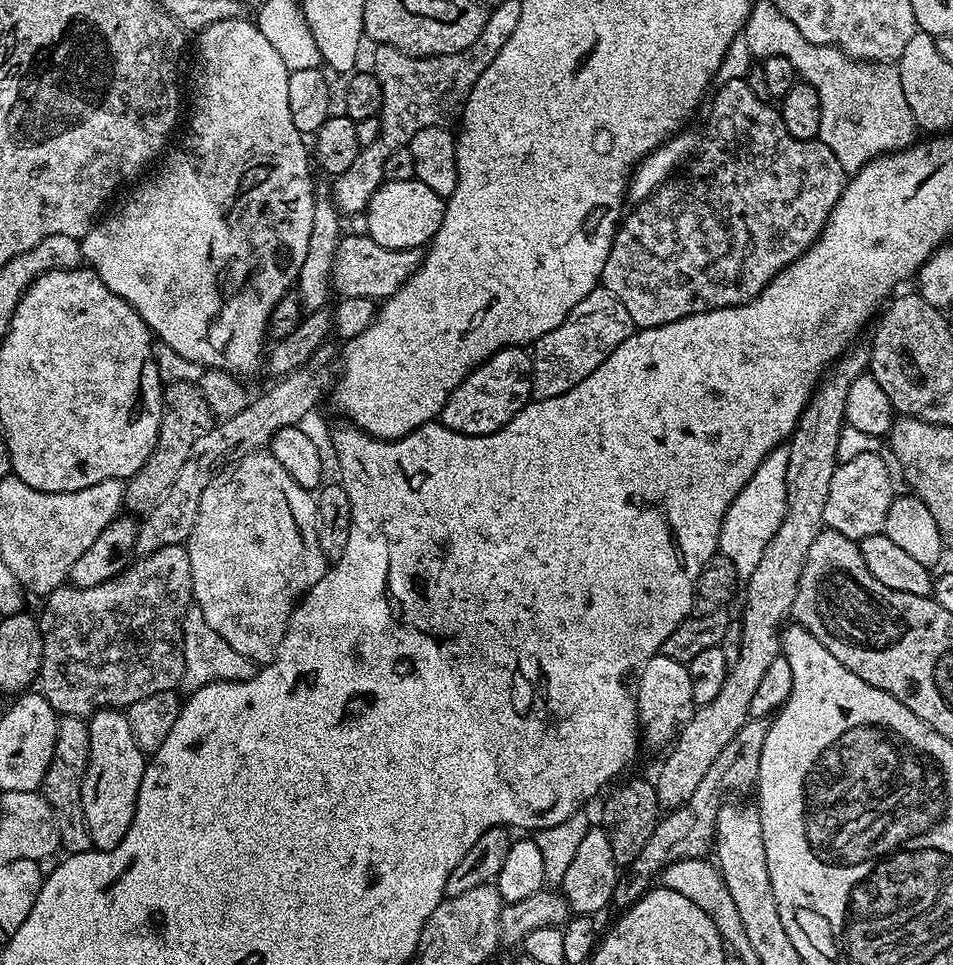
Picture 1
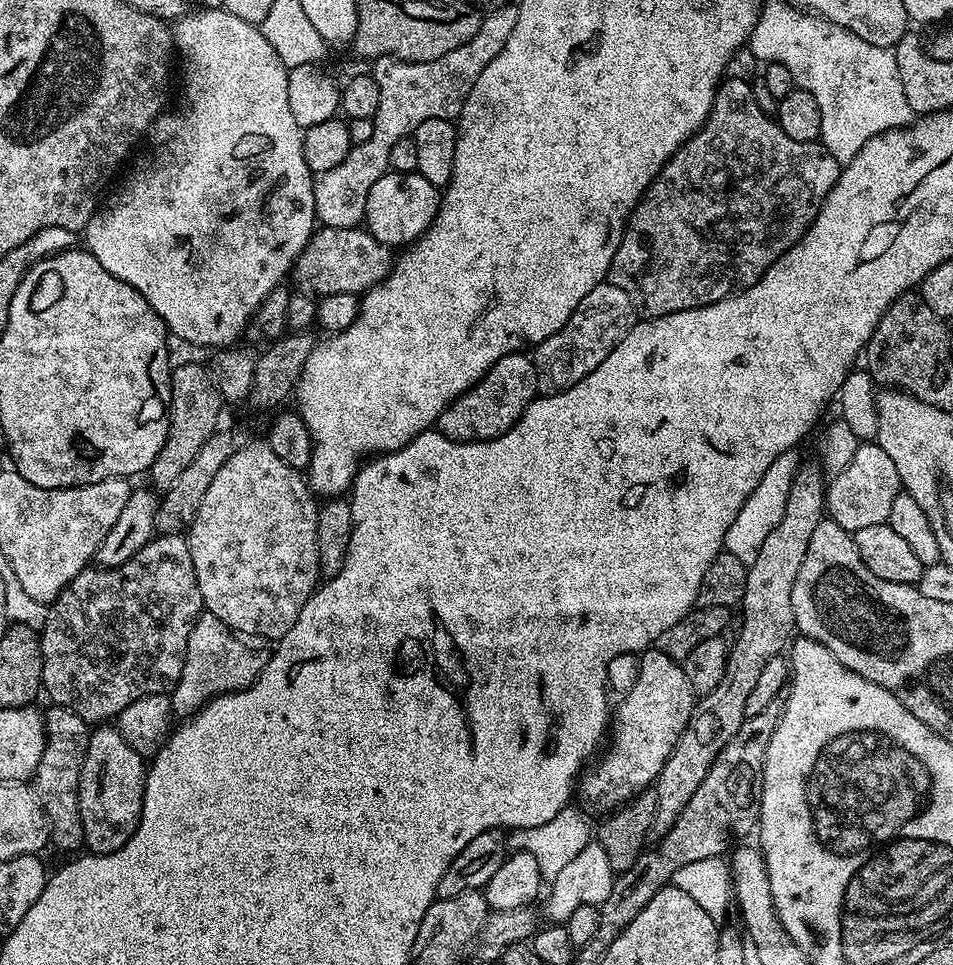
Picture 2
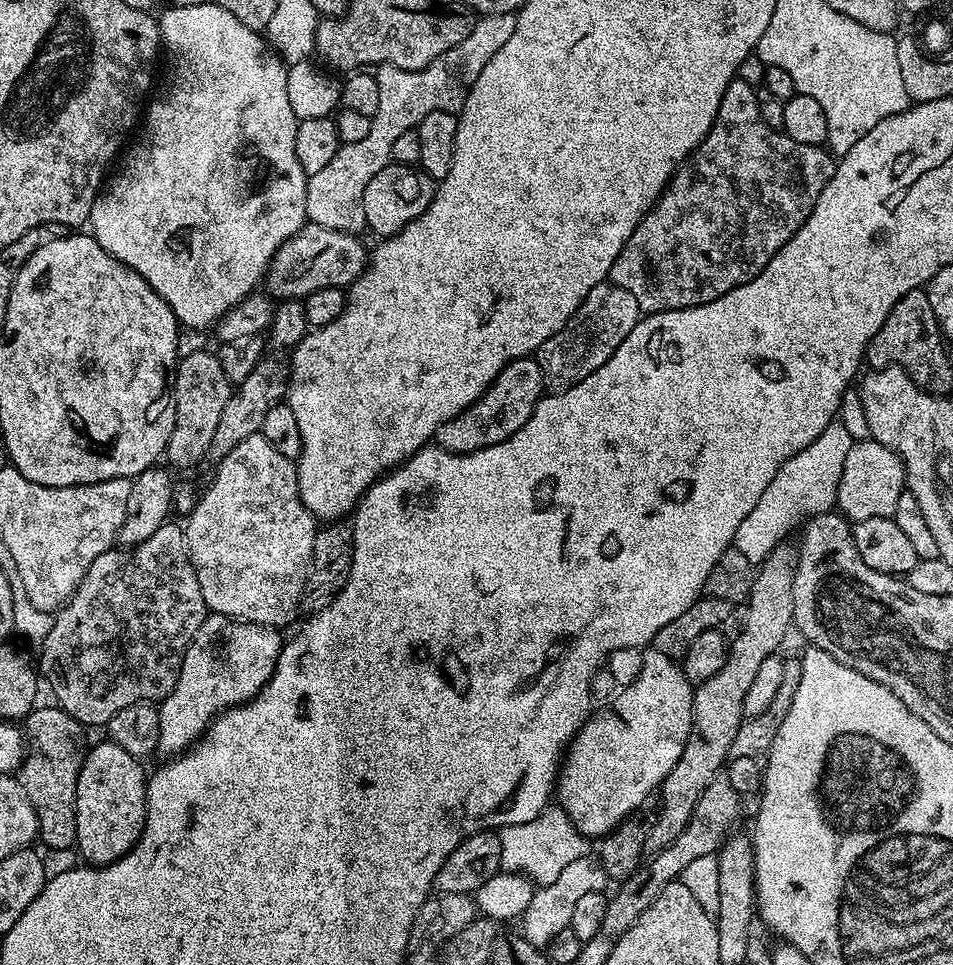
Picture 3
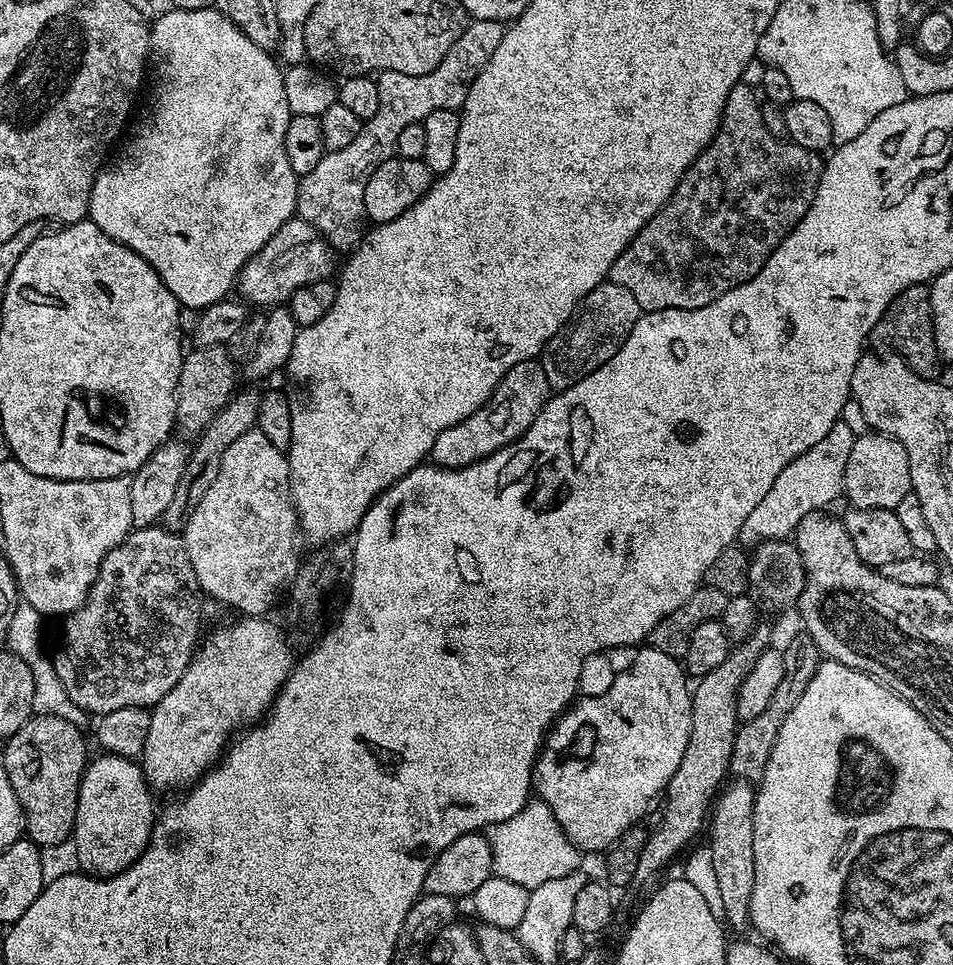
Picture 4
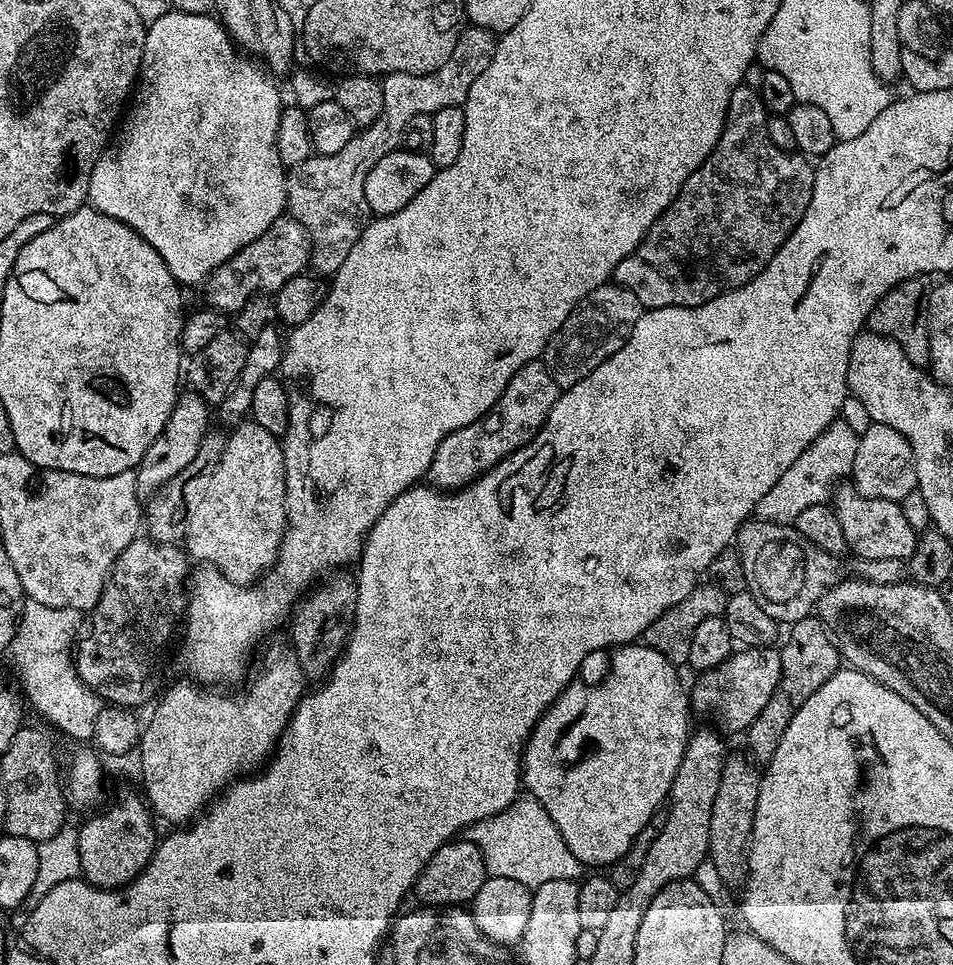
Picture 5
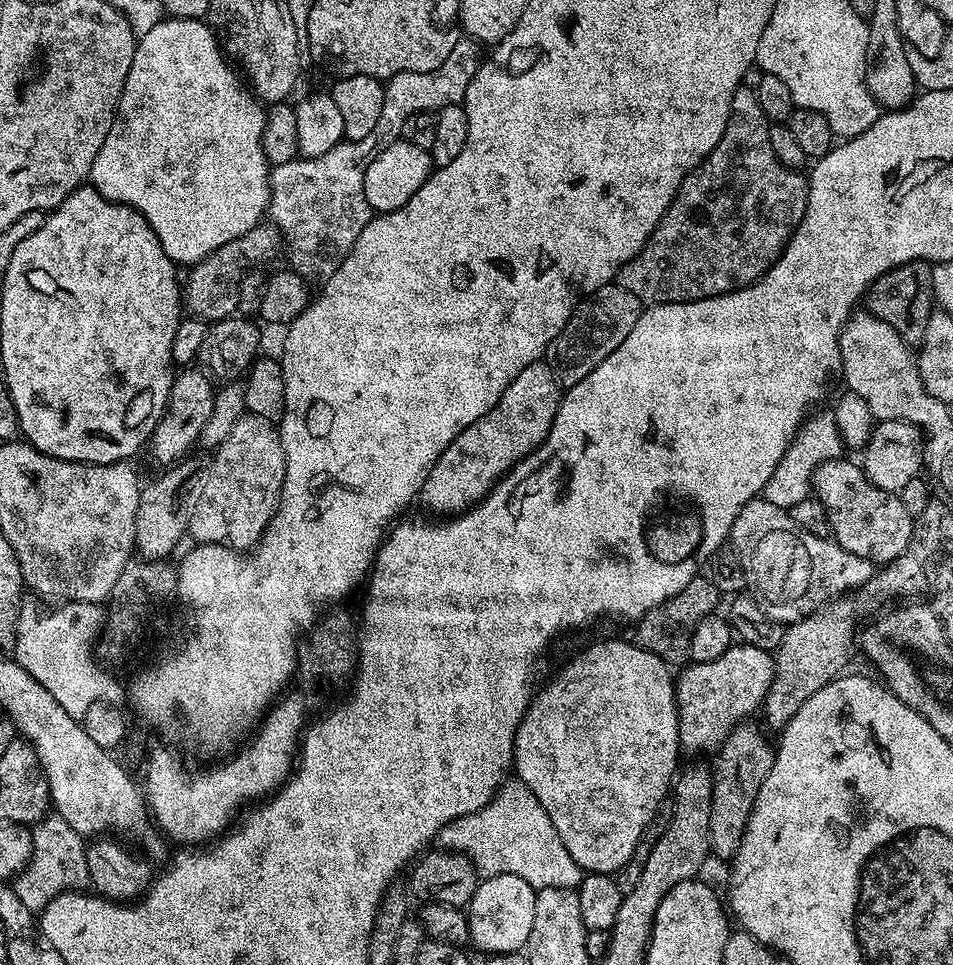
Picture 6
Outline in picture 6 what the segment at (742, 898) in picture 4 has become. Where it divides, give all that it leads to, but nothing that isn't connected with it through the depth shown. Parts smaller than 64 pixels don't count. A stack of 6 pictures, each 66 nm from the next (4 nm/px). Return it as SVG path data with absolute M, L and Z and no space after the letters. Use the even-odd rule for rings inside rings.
M752 723L737 724L715 753L716 764L711 765L712 801L708 842L711 855L721 856L724 862L731 861L736 855L740 839L744 836L748 819L754 810L754 798L758 798L758 790L762 790L762 782L766 782L766 774L770 774L770 766L774 766L776 757L773 741L768 741L760 733L759 723Z

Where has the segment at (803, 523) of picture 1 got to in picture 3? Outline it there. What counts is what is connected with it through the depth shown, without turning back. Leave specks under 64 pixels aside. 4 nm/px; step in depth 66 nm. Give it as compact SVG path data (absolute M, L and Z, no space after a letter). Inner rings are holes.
M781 542L770 550L768 557L755 569L753 588L746 601L744 616L740 625L740 633L731 637L728 645L728 657L722 670L714 674L706 682L702 682L692 693L692 725L686 738L686 746L682 750L682 758L674 762L674 770L666 774L663 784L658 789L660 796L660 813L653 824L647 825L648 833L644 843L644 851L655 854L662 851L682 830L694 814L694 806L698 806L698 798L702 798L702 790L714 782L720 768L726 762L726 754L730 750L730 742L734 742L734 734L738 734L738 726L745 720L744 703L746 693L754 683L758 670L762 670L762 662L766 658L777 655L781 651L780 643L788 636L788 628L793 627L792 583L796 573L798 552L788 542Z

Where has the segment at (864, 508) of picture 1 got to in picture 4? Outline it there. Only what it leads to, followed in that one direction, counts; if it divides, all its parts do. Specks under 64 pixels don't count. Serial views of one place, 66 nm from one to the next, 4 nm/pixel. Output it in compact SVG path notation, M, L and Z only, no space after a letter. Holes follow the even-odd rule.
M866 432L857 435L854 442L854 450L850 450L850 459L846 462L846 474L844 475L843 495L848 496L849 505L852 508L865 508L866 510L878 510L879 508L896 509L902 498L912 491L910 482L910 458L906 458L906 450L902 442L890 438L881 432Z

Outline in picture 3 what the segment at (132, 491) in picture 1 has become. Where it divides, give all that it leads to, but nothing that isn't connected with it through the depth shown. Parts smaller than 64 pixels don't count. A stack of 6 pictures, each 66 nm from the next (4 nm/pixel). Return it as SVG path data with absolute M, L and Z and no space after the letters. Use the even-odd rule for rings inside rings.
M211 351L192 352L185 360L183 357L179 361L170 384L170 395L176 403L174 430L164 451L166 460L169 460L167 463L173 469L194 467L203 458L208 446L213 445L218 422L222 418L222 406L226 406L233 387L222 370L220 359Z

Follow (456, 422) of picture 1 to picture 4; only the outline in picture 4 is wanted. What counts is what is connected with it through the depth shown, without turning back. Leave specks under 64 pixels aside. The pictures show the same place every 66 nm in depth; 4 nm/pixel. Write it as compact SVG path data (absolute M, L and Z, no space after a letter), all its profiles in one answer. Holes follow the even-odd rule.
M539 359L518 362L518 366L514 366L514 370L510 370L502 382L498 382L491 398L478 410L474 410L470 418L462 418L458 426L450 426L450 430L442 430L442 434L434 438L431 463L439 464L441 468L465 468L502 450L507 444L520 439L526 430L530 430L549 395L546 370L542 370Z

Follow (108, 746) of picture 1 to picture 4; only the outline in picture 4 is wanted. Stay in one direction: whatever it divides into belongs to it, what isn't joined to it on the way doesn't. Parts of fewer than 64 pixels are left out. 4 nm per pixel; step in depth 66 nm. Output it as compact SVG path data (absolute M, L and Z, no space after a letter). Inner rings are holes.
M111 754L99 755L93 755L89 759L84 777L80 779L71 840L74 846L78 846L80 872L103 878L118 875L144 853L146 846L152 842L152 825L156 823L158 812L157 809L152 809L153 789L148 787L143 767L135 759Z

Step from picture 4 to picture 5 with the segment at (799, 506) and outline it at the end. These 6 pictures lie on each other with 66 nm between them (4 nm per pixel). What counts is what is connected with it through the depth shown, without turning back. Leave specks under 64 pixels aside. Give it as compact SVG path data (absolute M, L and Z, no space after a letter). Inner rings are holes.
M841 418L836 419L801 454L798 462L794 462L794 466L790 466L790 470L786 470L786 474L782 474L778 482L774 482L774 490L770 490L766 498L762 498L758 509L759 519L792 522L798 514L802 514L802 510L810 510L810 506L828 504L834 489L841 483L839 480L843 476L845 479L851 473L854 466L854 454L858 454L859 441L859 435L847 425L846 421Z

